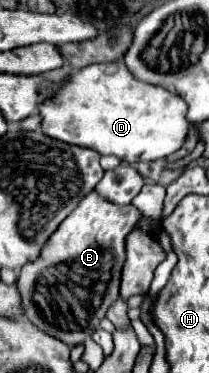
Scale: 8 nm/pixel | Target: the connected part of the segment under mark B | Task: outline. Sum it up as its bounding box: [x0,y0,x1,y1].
[16,190,142,348]

